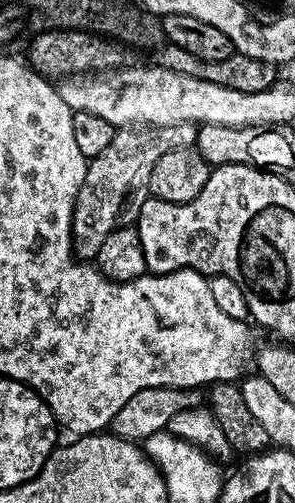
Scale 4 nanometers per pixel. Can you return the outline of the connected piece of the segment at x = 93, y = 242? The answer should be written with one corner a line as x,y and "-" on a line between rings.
194,124
124,128
116,131
113,142
109,142
101,154
90,157
71,219
71,246
80,261
94,261
97,250
101,250
105,238
109,238
113,230
138,221
141,206
149,199
149,174
153,174
153,166
157,166
161,154
194,148
198,133
199,128

